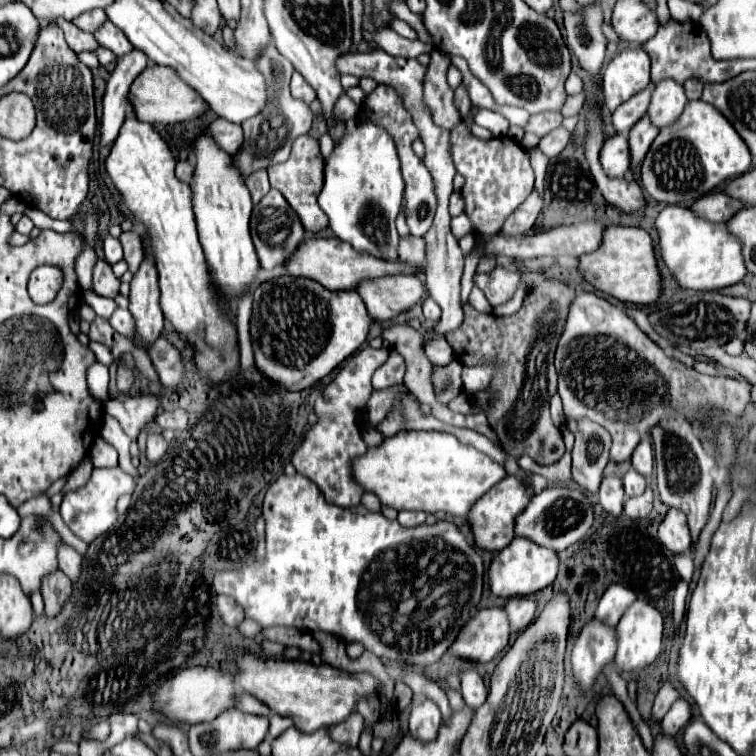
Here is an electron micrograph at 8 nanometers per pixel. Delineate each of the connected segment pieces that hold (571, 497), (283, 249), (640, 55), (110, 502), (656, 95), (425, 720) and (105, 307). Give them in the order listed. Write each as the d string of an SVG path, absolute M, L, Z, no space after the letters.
M552 485L546 491L534 495L532 501L528 501L524 513L516 517L514 535L528 537L530 541L536 541L538 545L544 545L554 551L564 551L586 535L586 531L592 527L592 519L594 519L594 501L588 493L580 489Z
M270 189L270 193L266 197L262 197L262 201L258 205L254 205L252 217L250 217L250 233L252 233L254 249L258 253L258 261L268 271L282 267L282 263L288 259L288 255L294 253L296 247L304 239L304 227L302 227L298 215L292 211L292 207L284 199L284 195L276 189Z
M642 47L638 49L622 49L620 53L616 53L604 67L604 103L608 107L608 111L616 111L624 101L628 101L630 97L634 97L636 93L640 93L642 89L648 87L650 83L650 61L648 61L648 53L644 53Z
M120 467L94 469L90 481L84 487L78 487L76 491L68 491L64 495L64 501L60 505L60 515L76 537L80 537L86 543L92 543L98 535L102 535L116 523L118 497L124 493L132 493L132 491L134 491L134 479L128 473L124 473Z
M666 79L666 81L658 83L652 93L648 117L650 117L652 125L656 125L658 129L664 129L664 127L676 123L676 117L680 117L686 103L688 103L688 99L686 99L684 87Z
M414 701L408 711L408 733L412 733L412 737L420 737L420 741L432 741L440 729L440 721L442 717L434 701Z
M84 291L84 299L86 299L86 303L96 311L96 315L98 315L98 317L104 317L104 319L110 319L112 313L118 309L118 305L116 305L114 299L100 297L100 295L96 295L94 291Z

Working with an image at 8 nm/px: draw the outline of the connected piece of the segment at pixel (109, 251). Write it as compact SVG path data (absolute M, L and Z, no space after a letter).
M108 235L108 237L104 239L104 255L106 255L106 261L108 261L110 265L114 265L116 261L120 261L120 259L122 259L122 245L120 245L120 239Z

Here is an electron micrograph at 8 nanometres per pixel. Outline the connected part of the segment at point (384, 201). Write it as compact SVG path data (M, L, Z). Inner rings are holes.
M352 117L346 125L346 137L334 147L326 161L326 179L318 203L338 239L350 243L360 253L398 263L400 235L396 231L396 217L402 205L404 181L394 141L384 129L372 125L370 121L366 125L358 125L358 119Z

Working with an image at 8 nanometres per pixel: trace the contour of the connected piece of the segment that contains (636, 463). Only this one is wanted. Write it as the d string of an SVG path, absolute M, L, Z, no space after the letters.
M640 441L640 445L634 449L632 467L634 467L640 475L644 475L646 479L650 479L650 475L652 475L652 471L654 471L654 453L652 453L650 441Z

